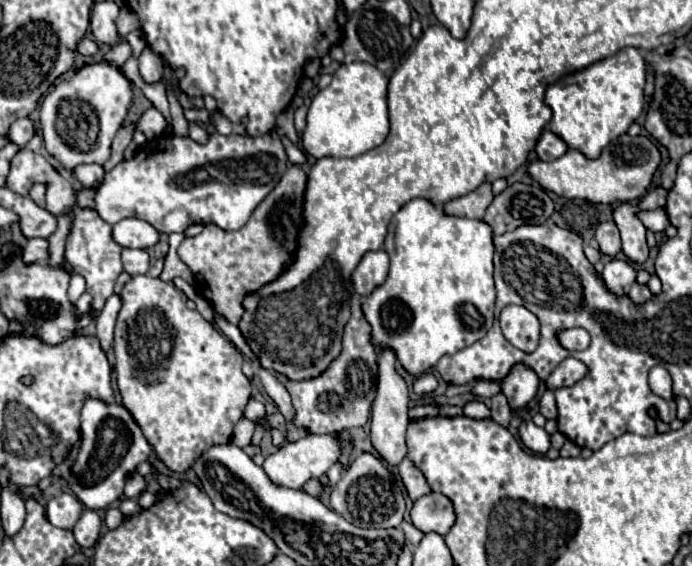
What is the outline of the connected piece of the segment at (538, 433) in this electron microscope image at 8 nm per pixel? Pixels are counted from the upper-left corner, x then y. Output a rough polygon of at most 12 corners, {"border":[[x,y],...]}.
{"border":[[524,420],[520,440],[536,454],[546,454],[550,434]]}

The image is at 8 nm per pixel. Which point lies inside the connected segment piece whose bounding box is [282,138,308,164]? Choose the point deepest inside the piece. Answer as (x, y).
(295, 153)

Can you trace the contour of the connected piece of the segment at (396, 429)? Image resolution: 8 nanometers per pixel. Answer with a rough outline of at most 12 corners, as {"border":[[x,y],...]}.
{"border":[[378,348],[372,444],[406,456],[408,386],[392,348]]}

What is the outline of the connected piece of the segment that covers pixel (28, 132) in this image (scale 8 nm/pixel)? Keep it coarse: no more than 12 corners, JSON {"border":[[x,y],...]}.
{"border":[[18,118],[8,130],[8,140],[24,146],[34,136],[30,118]]}

